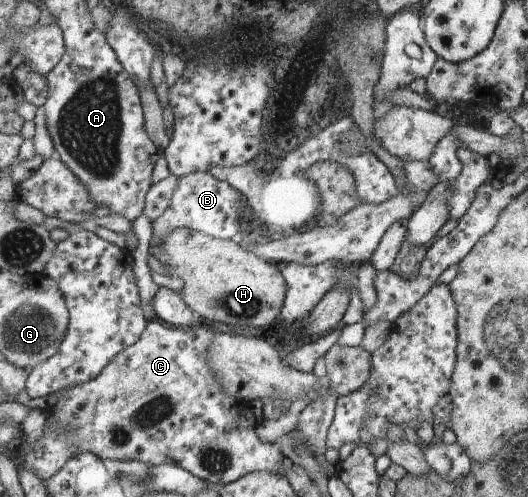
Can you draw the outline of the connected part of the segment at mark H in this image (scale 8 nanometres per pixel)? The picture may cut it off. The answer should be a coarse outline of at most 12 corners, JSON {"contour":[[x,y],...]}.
{"contour":[[184,226],[149,251],[204,320],[267,328],[276,262]]}

